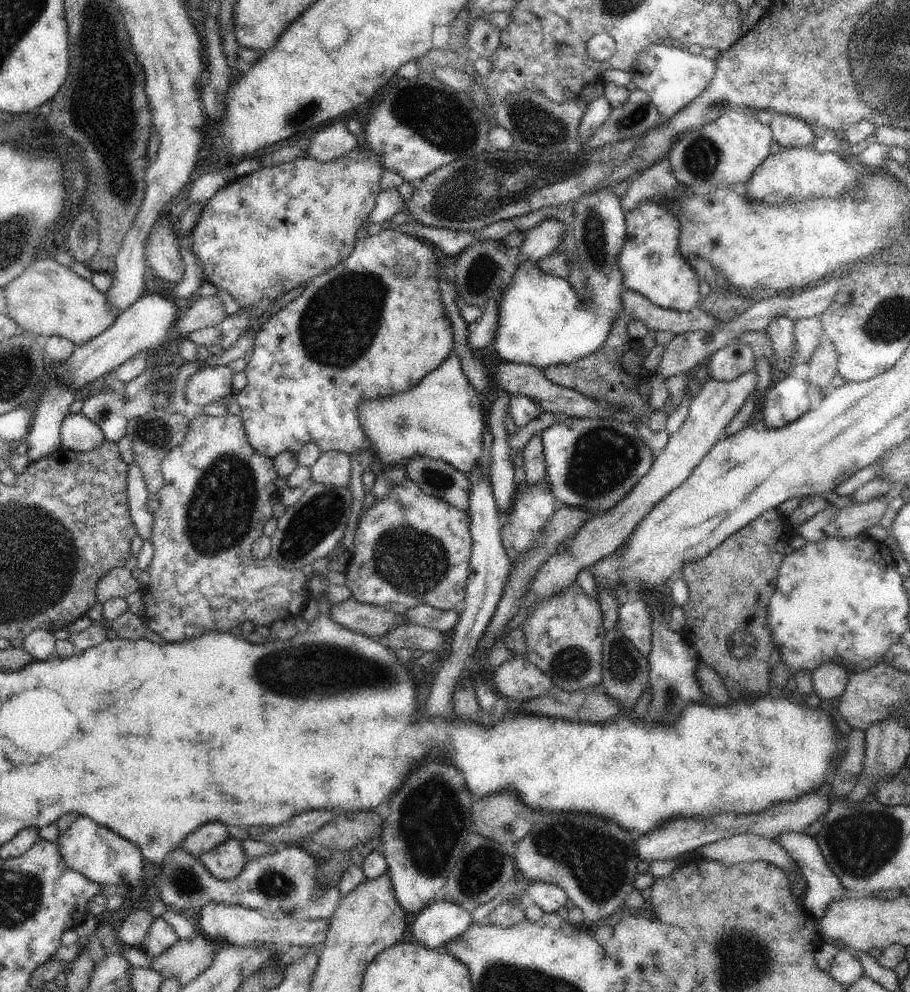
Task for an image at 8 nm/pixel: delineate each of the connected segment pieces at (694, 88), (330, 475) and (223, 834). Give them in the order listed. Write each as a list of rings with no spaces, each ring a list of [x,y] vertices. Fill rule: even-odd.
[[[659,42],[642,48],[635,60],[635,68],[629,70],[631,84],[648,94],[663,119],[671,119],[700,98],[712,83],[715,72],[716,59],[707,58],[698,49]]]
[[[324,451],[311,466],[311,482],[348,487],[350,455],[342,451]]]
[[[210,822],[210,824],[200,826],[198,830],[194,830],[192,834],[188,834],[186,838],[183,838],[181,849],[198,859],[199,856],[212,850],[216,845],[222,844],[228,838],[230,836],[224,824]]]

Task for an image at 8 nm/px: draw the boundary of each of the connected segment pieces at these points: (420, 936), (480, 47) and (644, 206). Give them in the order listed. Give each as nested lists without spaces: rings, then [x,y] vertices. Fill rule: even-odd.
[[[442,898],[432,901],[424,907],[419,915],[412,920],[412,936],[417,942],[425,947],[436,949],[443,948],[448,941],[460,936],[471,924],[474,923],[471,914],[464,910],[459,904],[444,901]]]
[[[488,18],[474,19],[474,24],[469,29],[465,44],[470,49],[474,58],[489,59],[498,48],[501,41],[501,29],[493,26]]]
[[[646,199],[638,202],[634,210],[626,212],[625,219],[626,240],[618,261],[625,288],[640,293],[656,306],[681,313],[699,306],[702,298],[698,283],[701,280],[696,269],[676,250],[681,235],[677,214],[655,199]]]

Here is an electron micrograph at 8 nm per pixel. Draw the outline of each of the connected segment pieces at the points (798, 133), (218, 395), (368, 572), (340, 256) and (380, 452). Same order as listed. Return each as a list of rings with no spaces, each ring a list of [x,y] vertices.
[[[788,115],[775,116],[769,127],[772,129],[774,142],[778,142],[781,150],[812,146],[816,140],[813,130],[806,123]]]
[[[229,365],[207,366],[192,376],[185,388],[187,402],[200,407],[206,404],[224,403],[234,395],[235,372]]]
[[[407,480],[394,487],[388,493],[388,496],[383,498],[383,501],[375,501],[372,507],[361,516],[361,521],[357,522],[353,547],[351,548],[351,557],[347,562],[345,572],[341,579],[347,588],[351,590],[352,598],[360,603],[385,607],[386,610],[400,612],[400,614],[406,612],[409,608],[420,606],[420,604],[427,604],[428,606],[432,606],[432,608],[438,608],[438,610],[446,612],[446,610],[460,608],[462,601],[464,600],[467,578],[469,575],[469,562],[471,559],[472,545],[473,538],[471,535],[471,520],[469,513],[464,509],[459,509],[448,504],[448,502],[442,500],[440,497],[425,493],[415,482]]]
[[[356,145],[351,151],[345,152],[333,161],[319,161],[305,156],[278,166],[262,167],[228,183],[204,205],[201,218],[191,232],[193,252],[204,265],[204,280],[212,283],[217,289],[222,289],[223,292],[230,294],[240,307],[254,305],[256,308],[258,306],[257,314],[267,308],[269,304],[287,298],[292,292],[296,294],[301,288],[308,286],[314,277],[334,268],[339,262],[350,256],[357,238],[363,233],[364,227],[369,222],[369,216],[377,203],[377,196],[382,192],[381,180],[384,171],[381,156],[377,152],[368,146],[362,148]]]
[[[450,356],[420,384],[391,397],[360,399],[357,419],[365,438],[384,467],[403,464],[417,457],[440,459],[469,473],[483,452],[486,414],[478,391],[462,372],[459,356]]]

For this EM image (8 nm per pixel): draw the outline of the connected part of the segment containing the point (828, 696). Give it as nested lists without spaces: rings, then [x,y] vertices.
[[[825,664],[813,674],[814,692],[820,700],[836,700],[846,690],[849,674],[841,666]]]

